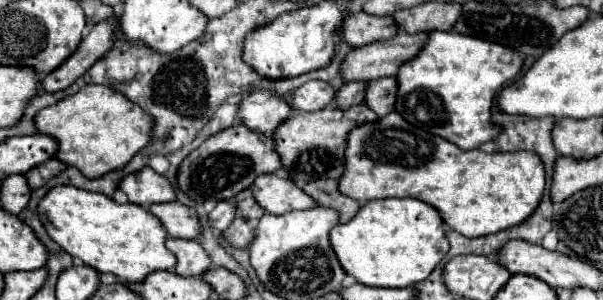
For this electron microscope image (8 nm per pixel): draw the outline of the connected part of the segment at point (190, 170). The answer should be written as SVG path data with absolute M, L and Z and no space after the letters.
M234 124L210 136L202 146L192 150L182 160L176 174L176 184L192 200L230 200L240 190L250 188L256 176L276 172L280 166L282 164L274 150L274 140L270 136L256 134L244 124Z

